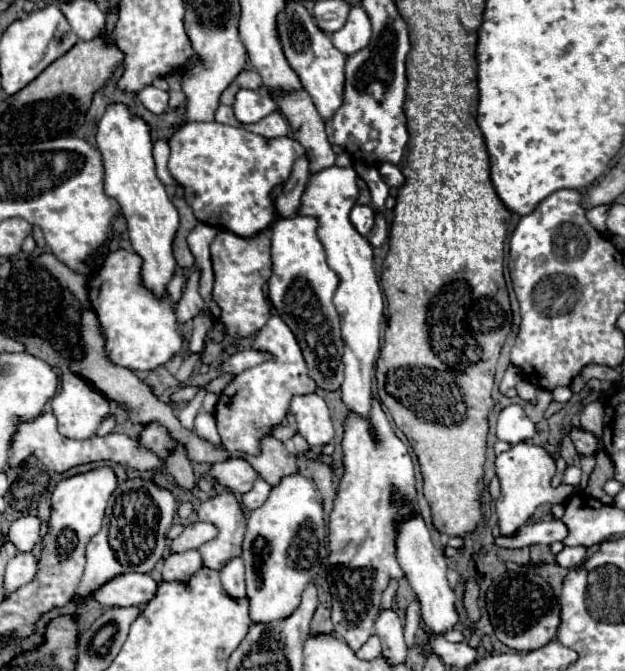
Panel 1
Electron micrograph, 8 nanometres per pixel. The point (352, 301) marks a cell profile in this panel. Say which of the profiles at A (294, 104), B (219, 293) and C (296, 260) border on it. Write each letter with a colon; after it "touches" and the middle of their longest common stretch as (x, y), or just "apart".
A: touches (322, 169)
B: apart
C: touches (334, 291)

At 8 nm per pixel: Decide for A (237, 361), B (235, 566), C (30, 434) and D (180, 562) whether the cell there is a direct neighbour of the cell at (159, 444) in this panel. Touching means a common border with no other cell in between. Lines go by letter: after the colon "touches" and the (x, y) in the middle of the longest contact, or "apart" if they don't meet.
A: apart
B: apart
C: touches (150, 450)
D: apart

